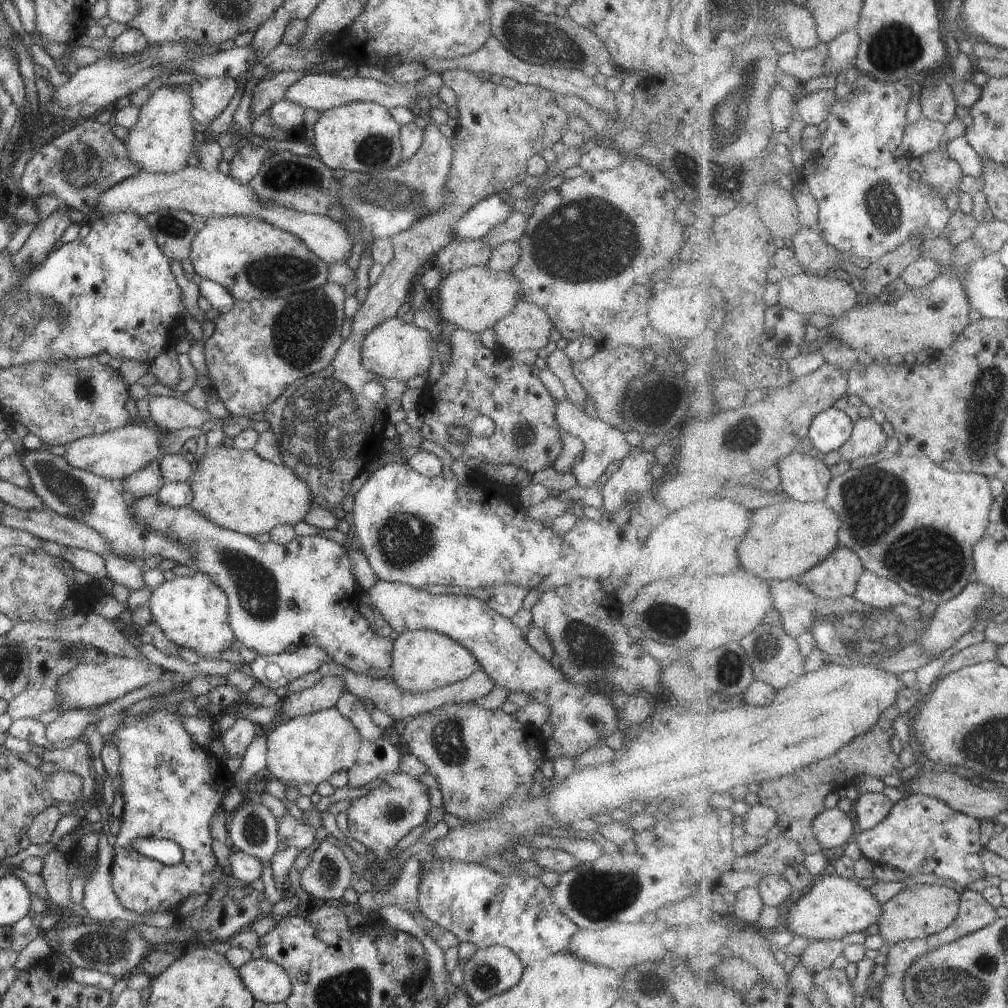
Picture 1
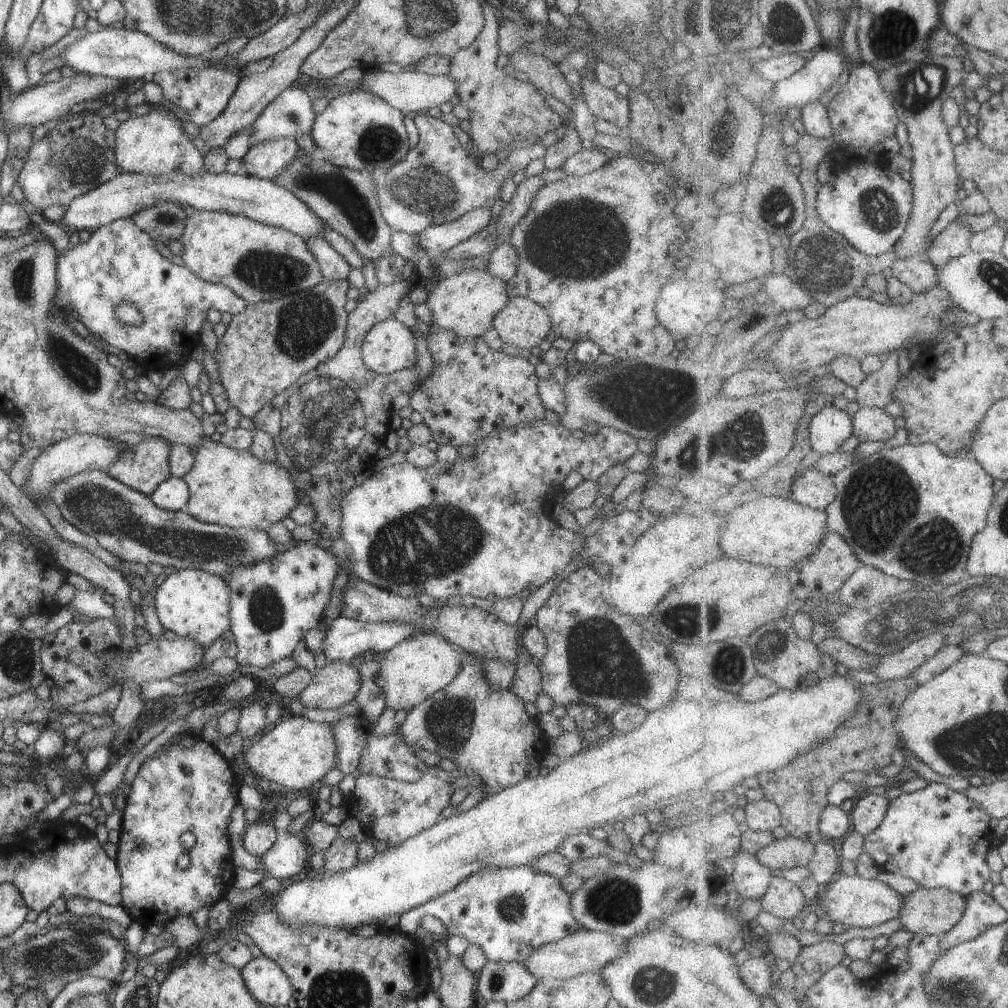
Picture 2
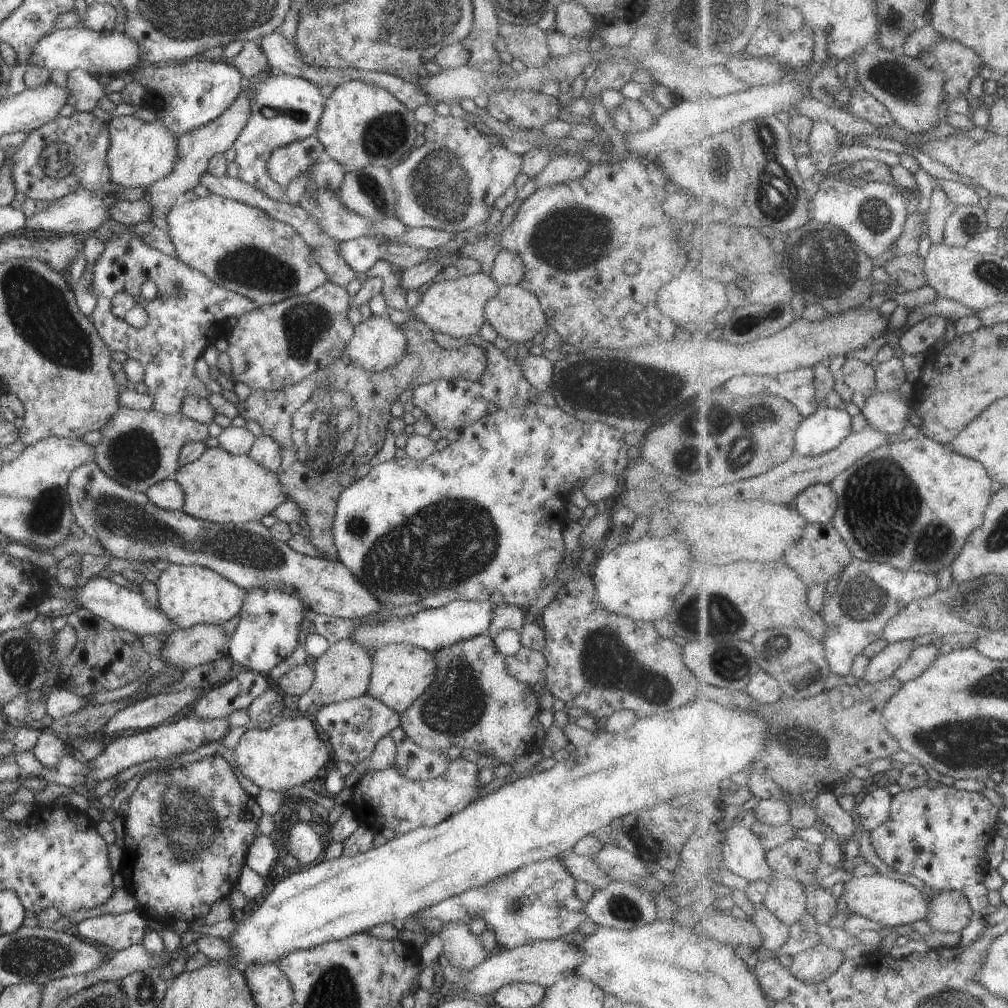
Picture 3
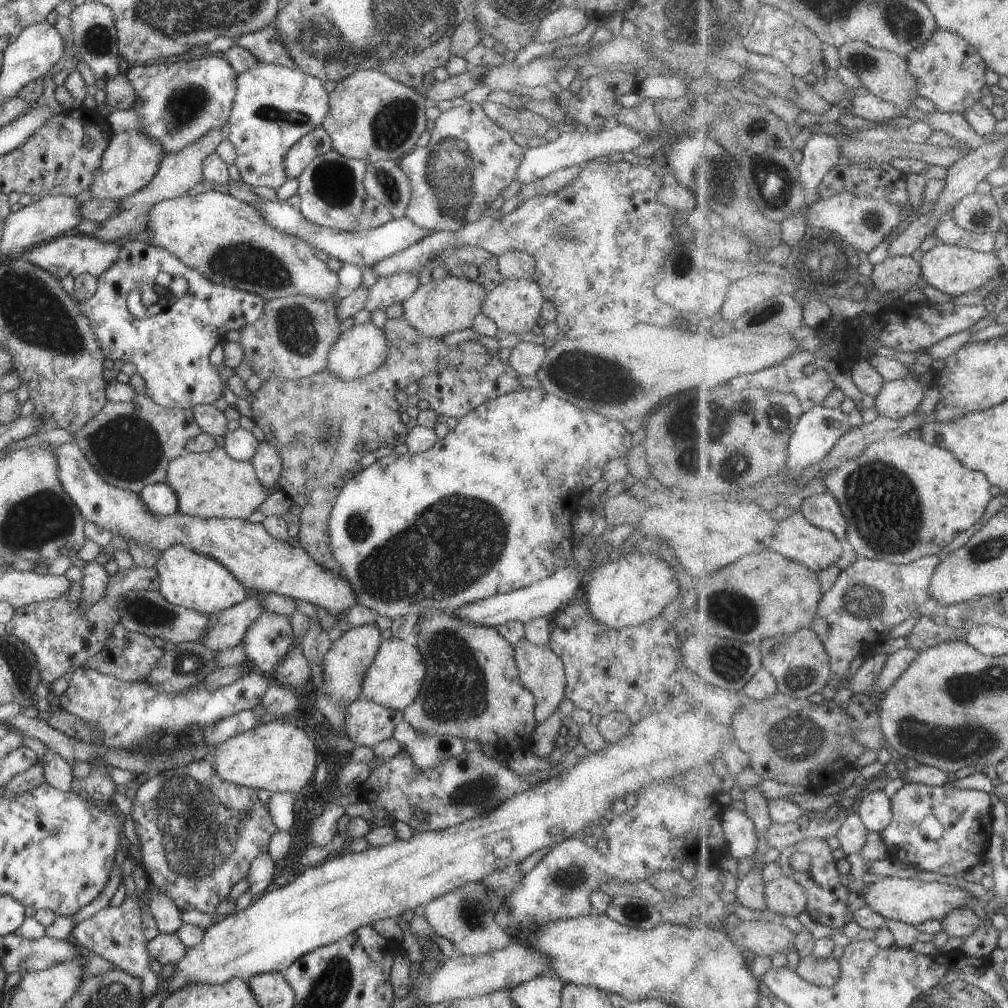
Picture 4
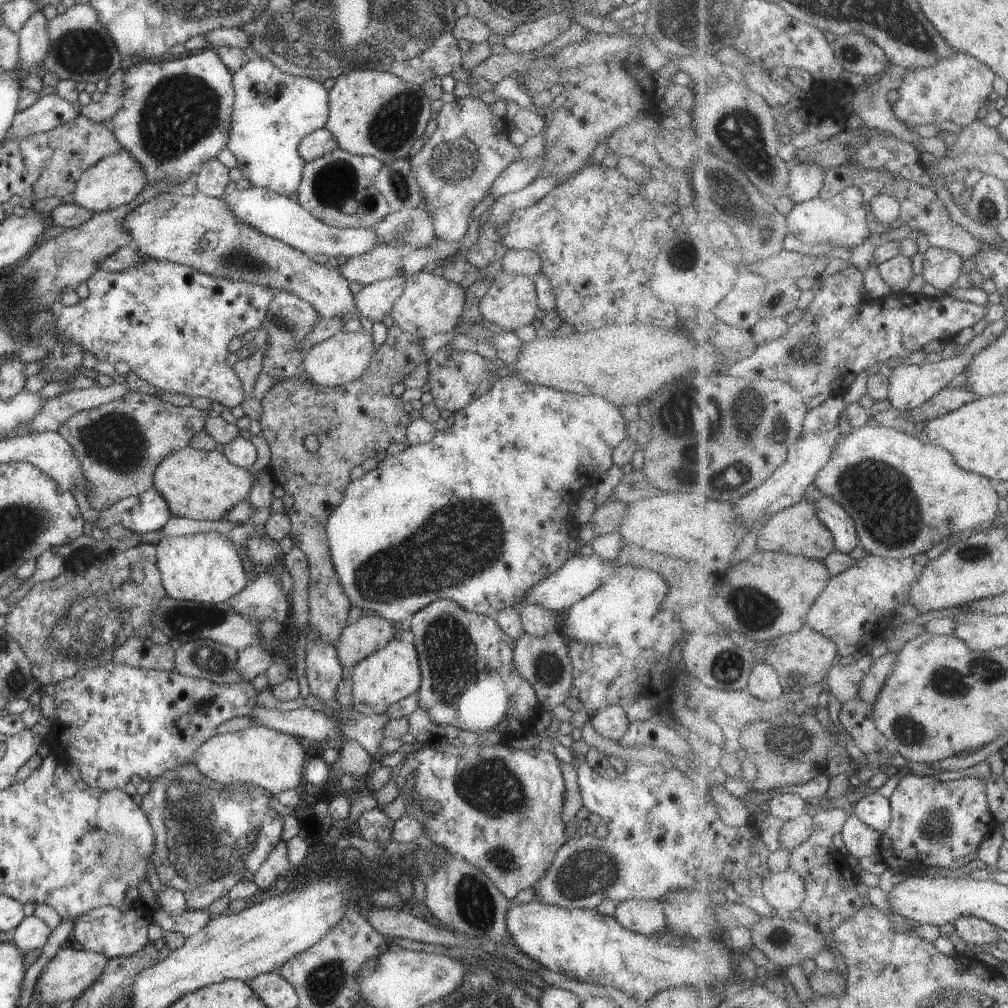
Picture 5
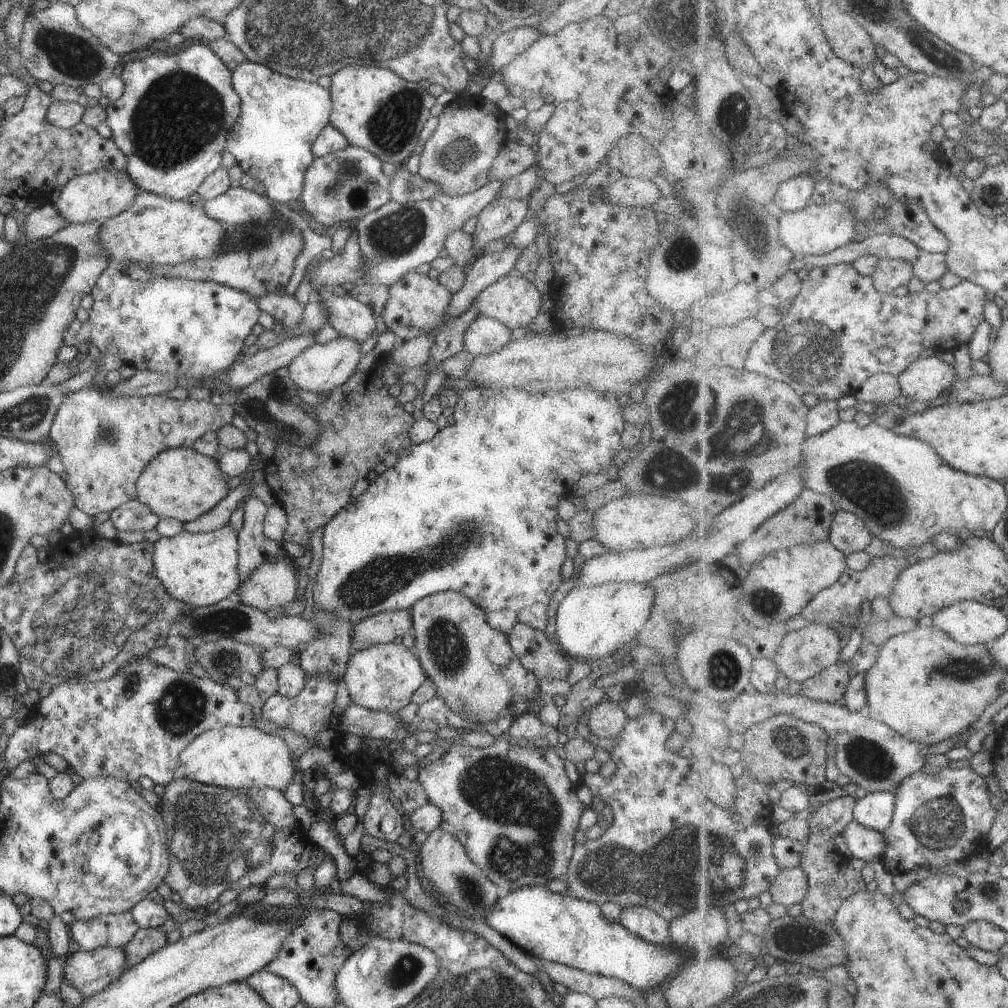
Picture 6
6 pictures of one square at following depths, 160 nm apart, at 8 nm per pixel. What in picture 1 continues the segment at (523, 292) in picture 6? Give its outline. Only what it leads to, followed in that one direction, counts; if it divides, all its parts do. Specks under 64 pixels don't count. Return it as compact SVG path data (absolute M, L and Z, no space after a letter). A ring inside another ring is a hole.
M518 300L515 306L502 316L492 329L497 344L507 348L511 354L523 350L539 350L549 340L551 319L537 305Z

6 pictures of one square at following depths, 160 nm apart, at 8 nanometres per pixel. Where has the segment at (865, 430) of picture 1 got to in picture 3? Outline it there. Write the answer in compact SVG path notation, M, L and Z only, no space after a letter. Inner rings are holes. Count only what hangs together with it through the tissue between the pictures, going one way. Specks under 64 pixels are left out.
M897 392L873 394L866 399L861 413L882 437L901 434L909 420L909 407Z

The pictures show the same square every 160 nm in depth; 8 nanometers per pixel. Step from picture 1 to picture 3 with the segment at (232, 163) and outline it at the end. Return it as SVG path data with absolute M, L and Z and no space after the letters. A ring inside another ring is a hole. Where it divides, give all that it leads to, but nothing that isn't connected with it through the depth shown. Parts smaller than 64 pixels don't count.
M314 134L273 150L267 172L273 182L286 188L293 178L303 175L311 164L321 160L324 155L323 144Z

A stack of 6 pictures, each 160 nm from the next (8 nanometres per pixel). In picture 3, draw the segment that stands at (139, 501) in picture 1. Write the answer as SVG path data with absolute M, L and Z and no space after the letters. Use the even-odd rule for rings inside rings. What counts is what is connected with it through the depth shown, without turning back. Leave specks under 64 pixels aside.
M246 590L243 604L239 608L239 623L225 649L233 663L268 676L269 671L281 660L289 657L302 638L301 621L310 614L297 594L279 590Z

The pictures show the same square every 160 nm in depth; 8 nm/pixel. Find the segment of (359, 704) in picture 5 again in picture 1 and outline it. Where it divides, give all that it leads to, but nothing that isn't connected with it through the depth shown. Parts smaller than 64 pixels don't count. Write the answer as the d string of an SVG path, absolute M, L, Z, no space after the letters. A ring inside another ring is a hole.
M425 629L398 633L392 641L391 677L402 691L412 693L438 689L460 681L480 668L477 659L461 643L450 636Z

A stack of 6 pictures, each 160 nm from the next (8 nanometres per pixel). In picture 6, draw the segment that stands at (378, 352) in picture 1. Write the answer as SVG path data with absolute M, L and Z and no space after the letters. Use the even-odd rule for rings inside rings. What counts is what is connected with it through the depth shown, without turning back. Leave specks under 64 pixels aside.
M345 337L335 338L335 340L325 342L325 344L314 343L312 346L299 352L289 362L289 365L286 367L289 379L295 387L301 390L326 396L333 388L341 386L343 382L349 379L349 376L354 374L359 360L363 357L359 349L359 343Z

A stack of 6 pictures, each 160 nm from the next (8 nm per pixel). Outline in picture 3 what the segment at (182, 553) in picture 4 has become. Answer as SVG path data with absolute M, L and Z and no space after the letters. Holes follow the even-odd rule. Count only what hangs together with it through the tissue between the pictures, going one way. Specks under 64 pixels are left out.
M170 563L159 572L156 581L157 607L178 629L185 629L197 624L223 625L239 613L246 591L218 576L207 568L196 565Z

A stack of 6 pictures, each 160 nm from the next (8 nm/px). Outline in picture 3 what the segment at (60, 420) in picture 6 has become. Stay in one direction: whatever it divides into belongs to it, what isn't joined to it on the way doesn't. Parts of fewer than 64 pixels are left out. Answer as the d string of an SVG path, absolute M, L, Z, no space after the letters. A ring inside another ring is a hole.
M119 406L99 428L100 439L94 446L91 445L93 462L117 484L144 494L149 486L173 477L179 467L179 450L187 442L207 440L207 427L208 424L189 420L180 411L162 414L152 407L148 410L129 410Z

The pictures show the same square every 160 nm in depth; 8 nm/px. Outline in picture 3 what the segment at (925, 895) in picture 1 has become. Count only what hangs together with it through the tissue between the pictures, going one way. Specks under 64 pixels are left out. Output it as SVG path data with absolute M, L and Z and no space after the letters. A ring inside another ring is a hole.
M941 891L932 896L929 908L932 911L920 927L945 934L962 933L973 917L968 897L958 891Z

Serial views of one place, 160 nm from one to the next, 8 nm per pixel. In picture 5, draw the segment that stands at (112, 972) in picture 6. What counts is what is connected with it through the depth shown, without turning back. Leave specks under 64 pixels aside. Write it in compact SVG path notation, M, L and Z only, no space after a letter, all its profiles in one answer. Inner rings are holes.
M59 948L55 956L43 967L36 980L37 1002L57 1005L65 1000L75 1001L81 992L89 987L89 984L97 980L97 976L105 970L107 963L108 959L97 952Z

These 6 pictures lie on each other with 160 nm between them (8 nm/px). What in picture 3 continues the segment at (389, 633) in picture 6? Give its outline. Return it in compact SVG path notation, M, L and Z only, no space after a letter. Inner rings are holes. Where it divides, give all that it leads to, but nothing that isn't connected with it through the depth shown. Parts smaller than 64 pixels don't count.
M348 637L329 645L325 652L316 657L313 683L297 700L297 708L293 714L311 718L323 706L366 695L371 659L371 650L359 646Z

